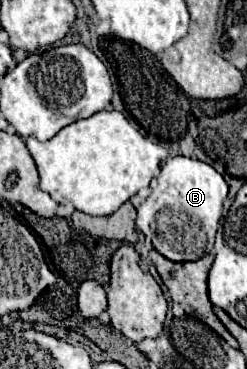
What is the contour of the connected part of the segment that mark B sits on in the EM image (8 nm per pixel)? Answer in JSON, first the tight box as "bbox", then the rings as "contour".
{"bbox":[136,156,227,262],"contour":[[[175,156],[169,158],[157,176],[149,198],[139,206],[136,228],[143,232],[159,254],[173,262],[199,260],[213,248],[215,232],[224,218],[223,200],[227,198],[227,182],[209,164]]]}

